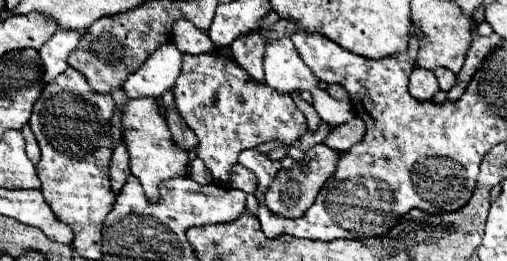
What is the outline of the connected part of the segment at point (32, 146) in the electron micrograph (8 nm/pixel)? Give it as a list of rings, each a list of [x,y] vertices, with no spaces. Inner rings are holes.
[[[24,126],[22,128],[22,134],[24,134],[24,140],[26,140],[26,156],[32,160],[32,164],[38,164],[40,150],[38,150],[38,142],[36,142],[30,126]]]

